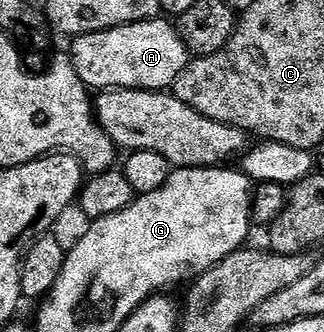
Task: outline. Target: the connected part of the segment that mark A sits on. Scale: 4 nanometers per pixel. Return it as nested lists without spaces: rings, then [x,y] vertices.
[[[164,18],[77,36],[71,44],[72,65],[89,90],[140,88],[143,92],[163,92],[175,85],[190,63],[188,47],[180,37],[177,25]]]

